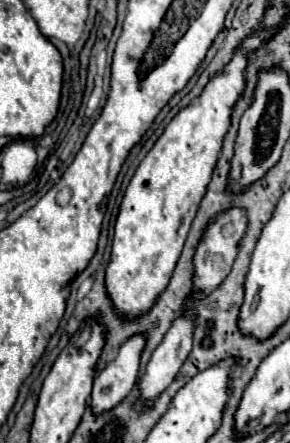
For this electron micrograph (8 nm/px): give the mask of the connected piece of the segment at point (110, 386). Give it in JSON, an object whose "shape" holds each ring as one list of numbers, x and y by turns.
{"shape":[[134,335,120,347,118,357,94,377,94,389,90,397,90,409,94,415,102,415,114,409,130,393,138,377,142,349,144,337]]}

